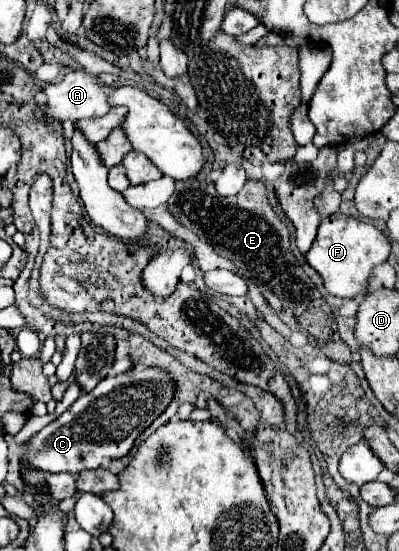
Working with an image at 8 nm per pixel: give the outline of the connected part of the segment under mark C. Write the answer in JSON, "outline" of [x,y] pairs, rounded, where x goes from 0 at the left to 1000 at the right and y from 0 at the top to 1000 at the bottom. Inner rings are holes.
{"outline":[[[361,666],[361,670],[326,670],[301,681],[261,684],[231,710],[206,713],[190,731],[160,746],[145,760],[135,760],[125,771],[115,771],[100,786],[90,786],[65,808],[55,837],[70,844],[85,844],[90,851],[105,851],[115,858],[201,858],[211,851],[246,851],[261,833],[306,833],[331,815],[336,800],[351,793],[351,786],[386,768],[391,757],[411,750],[411,742],[426,735],[431,721],[441,713],[441,691],[416,670],[396,666]]]}

